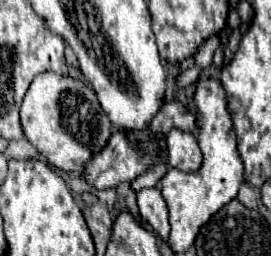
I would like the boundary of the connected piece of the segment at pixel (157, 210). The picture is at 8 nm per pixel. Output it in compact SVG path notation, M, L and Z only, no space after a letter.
M142 188L136 192L138 208L142 218L146 218L164 240L168 240L170 224L168 224L168 208L164 202L164 196L158 188Z

